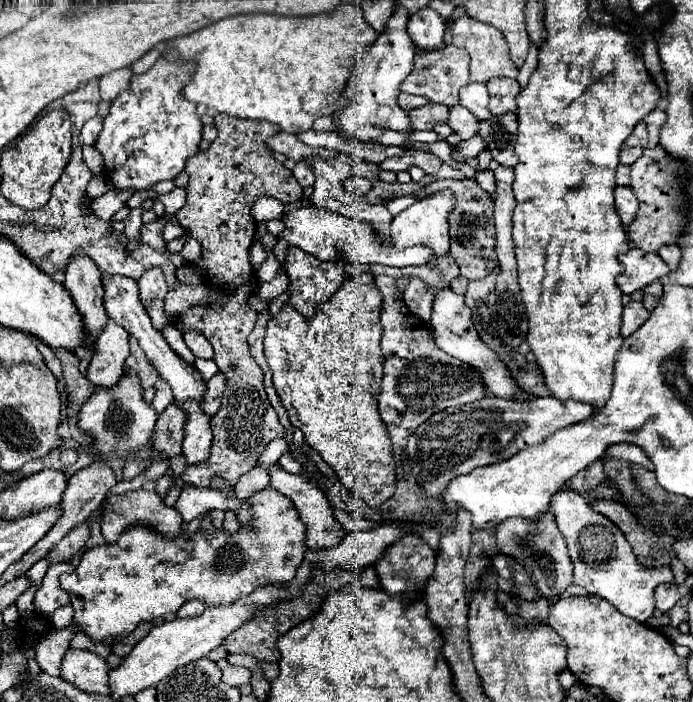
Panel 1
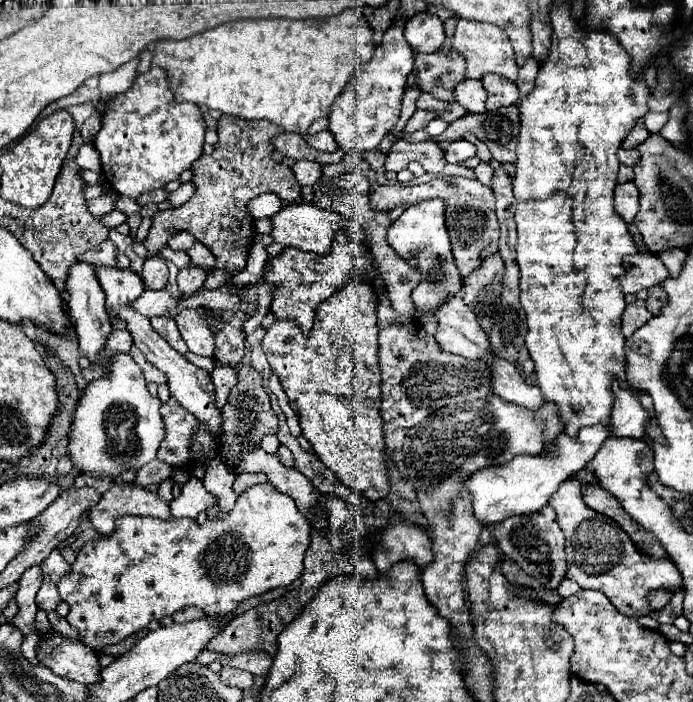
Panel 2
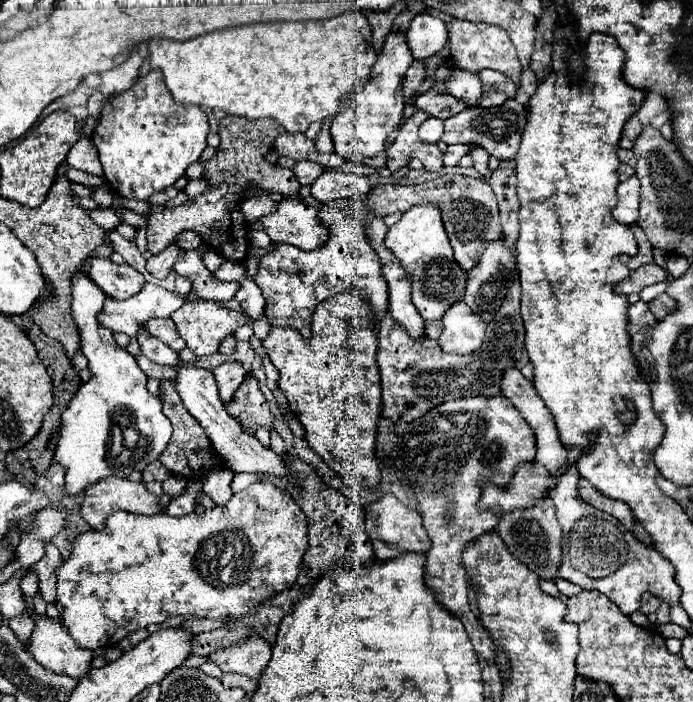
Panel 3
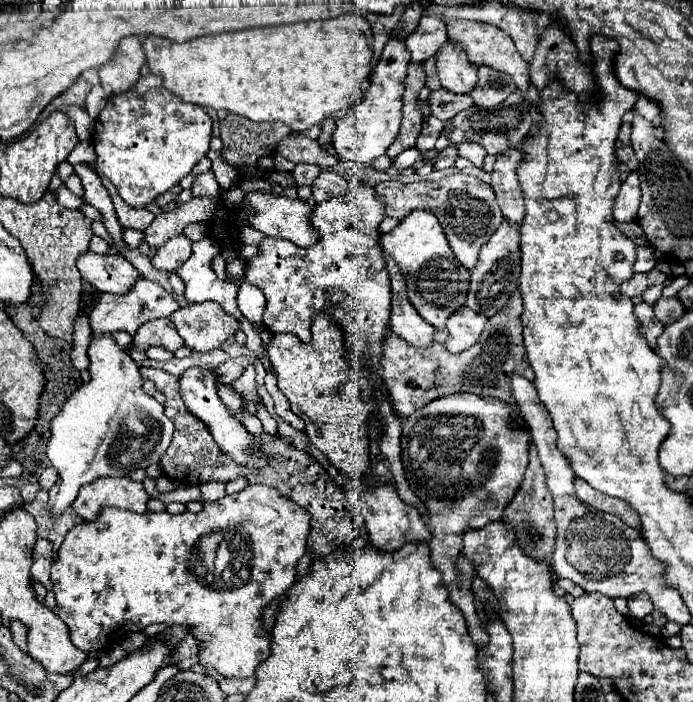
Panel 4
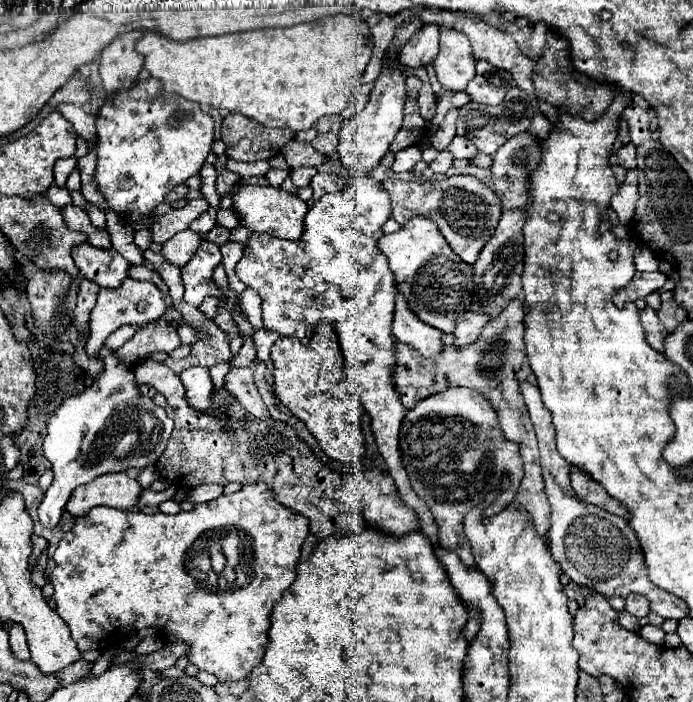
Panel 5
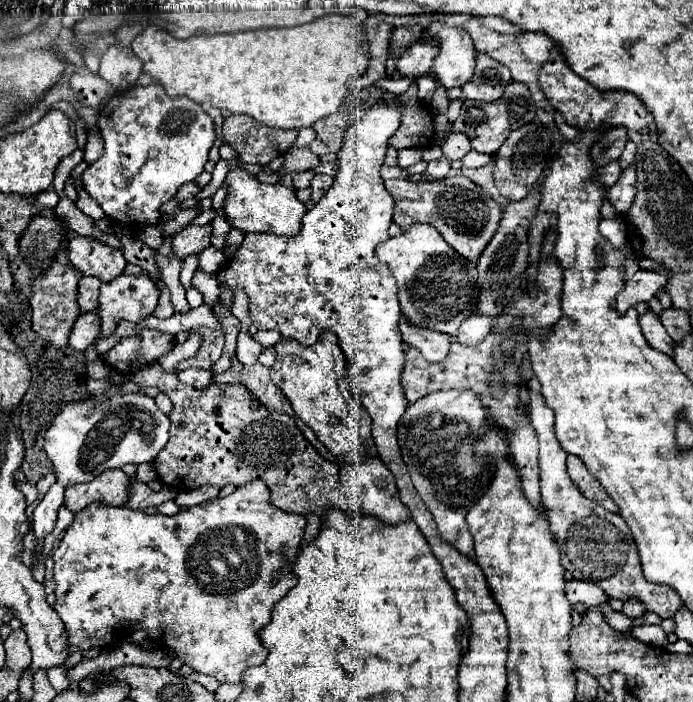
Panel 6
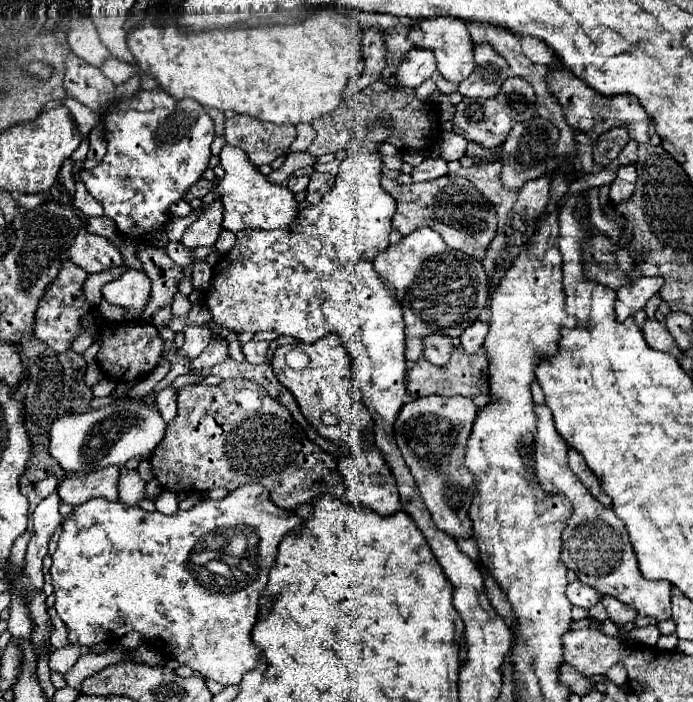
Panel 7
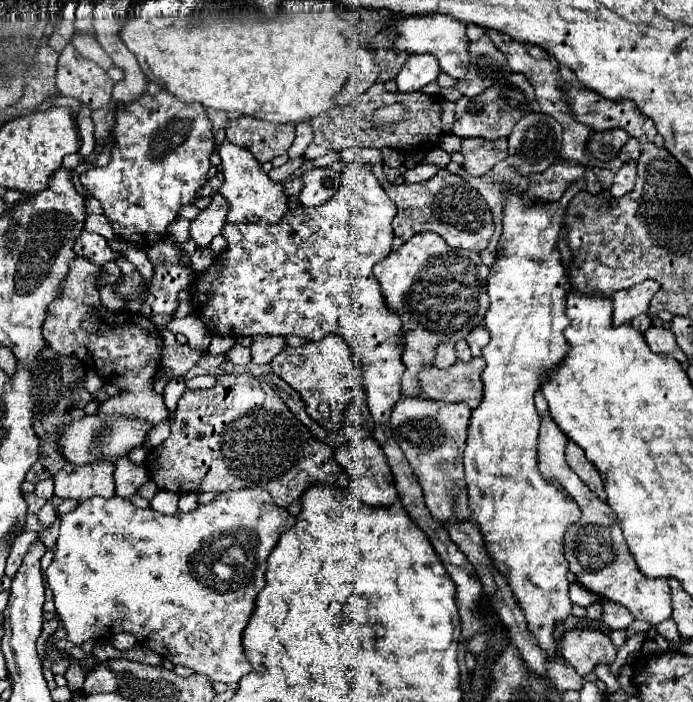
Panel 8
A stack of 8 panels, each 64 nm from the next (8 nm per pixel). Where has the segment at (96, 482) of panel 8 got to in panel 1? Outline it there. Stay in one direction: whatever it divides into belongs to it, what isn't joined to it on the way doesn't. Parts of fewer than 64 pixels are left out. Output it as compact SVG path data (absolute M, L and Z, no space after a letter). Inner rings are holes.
M134 490L134 492L128 492L124 496L112 496L108 510L104 510L102 516L100 516L100 522L102 522L102 534L104 534L106 542L120 540L124 530L128 530L134 524L148 524L152 528L158 528L158 532L162 536L168 536L168 538L176 538L182 532L182 526L184 526L182 516L174 508L164 506L162 498L154 490L152 492Z

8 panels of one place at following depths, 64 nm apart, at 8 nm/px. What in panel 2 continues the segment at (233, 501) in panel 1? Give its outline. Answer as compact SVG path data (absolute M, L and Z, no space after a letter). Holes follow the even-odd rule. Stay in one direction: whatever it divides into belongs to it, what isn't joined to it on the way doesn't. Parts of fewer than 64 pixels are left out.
M190 478L184 484L182 494L176 500L172 500L170 510L174 518L196 518L200 512L204 512L214 504L218 504L218 500L204 488L202 480Z

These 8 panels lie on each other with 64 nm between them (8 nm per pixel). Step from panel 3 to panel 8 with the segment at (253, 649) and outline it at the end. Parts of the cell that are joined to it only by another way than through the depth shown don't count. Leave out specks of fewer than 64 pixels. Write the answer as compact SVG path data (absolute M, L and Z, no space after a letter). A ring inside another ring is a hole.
M244 488L244 490L224 492L216 500L212 500L210 504L200 504L192 512L178 512L174 516L160 514L160 512L156 512L152 508L148 508L148 510L136 508L130 500L120 498L120 496L88 498L84 502L80 502L76 506L76 510L60 516L60 536L58 536L56 550L54 550L54 560L46 570L46 580L48 580L48 586L54 592L56 612L60 616L64 628L68 630L68 640L72 644L82 646L84 642L88 642L92 638L108 638L108 636L114 636L118 632L130 632L130 634L134 634L138 638L138 642L144 648L150 648L152 652L160 654L162 658L170 658L174 664L188 666L194 672L204 674L214 682L238 684L240 678L252 670L252 664L248 662L244 646L242 646L242 632L248 626L248 620L250 620L250 616L254 612L256 596L266 584L266 580L264 580L266 560L268 560L272 548L276 546L278 538L286 530L290 530L294 524L296 524L296 518L286 508L276 506L274 500L270 498L270 494L264 492L262 488Z

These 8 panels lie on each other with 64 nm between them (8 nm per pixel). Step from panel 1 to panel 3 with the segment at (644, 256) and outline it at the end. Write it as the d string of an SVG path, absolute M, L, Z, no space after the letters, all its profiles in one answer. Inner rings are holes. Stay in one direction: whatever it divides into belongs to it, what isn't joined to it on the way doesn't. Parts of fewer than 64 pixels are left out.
M642 264L640 268L636 268L634 272L630 272L628 278L624 278L620 284L618 284L618 290L624 292L624 294L632 294L632 292L640 292L642 288L650 286L650 284L656 284L656 282L662 282L668 278L668 272L658 266L658 264Z

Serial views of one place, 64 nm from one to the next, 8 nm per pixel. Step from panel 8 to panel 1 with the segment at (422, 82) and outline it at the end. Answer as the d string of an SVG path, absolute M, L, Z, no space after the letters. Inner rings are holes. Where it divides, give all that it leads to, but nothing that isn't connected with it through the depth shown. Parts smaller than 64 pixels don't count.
M422 8L414 12L408 20L408 34L420 50L438 46L444 38L444 30L446 30L444 18L432 8Z

